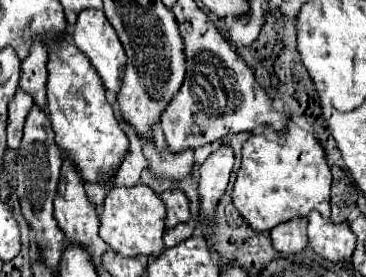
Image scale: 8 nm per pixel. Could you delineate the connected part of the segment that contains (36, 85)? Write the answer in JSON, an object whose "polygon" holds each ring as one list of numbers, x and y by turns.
{"polygon":[[37,42,37,46,33,46,33,52,29,54,29,60,21,64,21,88,43,112,47,112,47,60,49,54,45,46]]}

